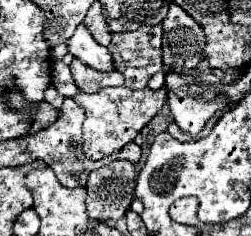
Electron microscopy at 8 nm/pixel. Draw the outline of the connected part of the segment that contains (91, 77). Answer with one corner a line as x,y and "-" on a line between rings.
77,57
73,59
71,63
71,73
73,73
73,79
77,83
77,87
81,91
87,91
87,93
95,93
103,87
123,87
125,85
125,79
123,75
113,69
113,71
97,71
97,69
91,69
87,65
83,65

